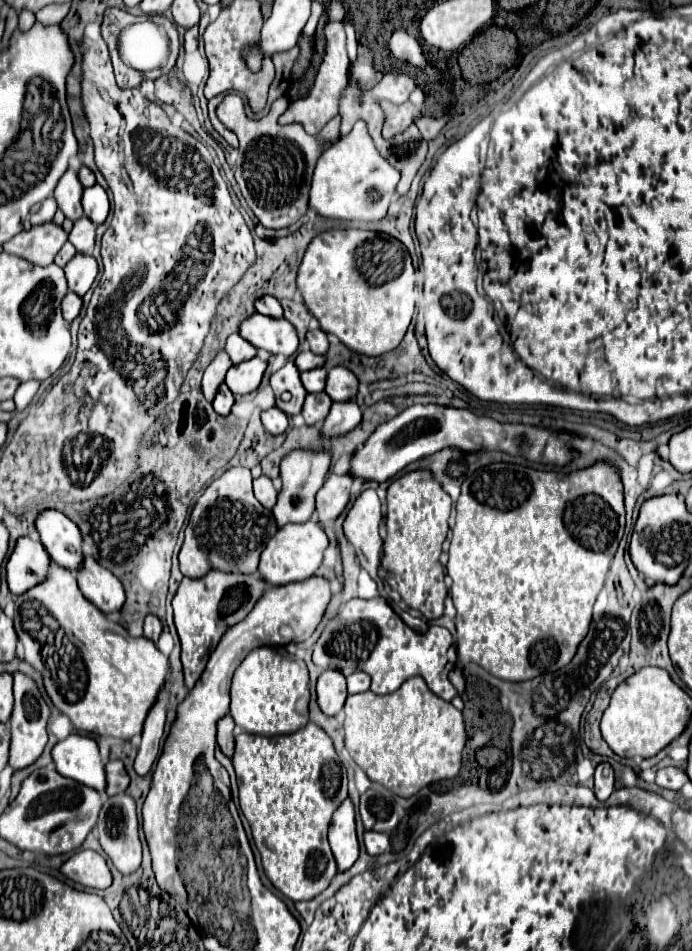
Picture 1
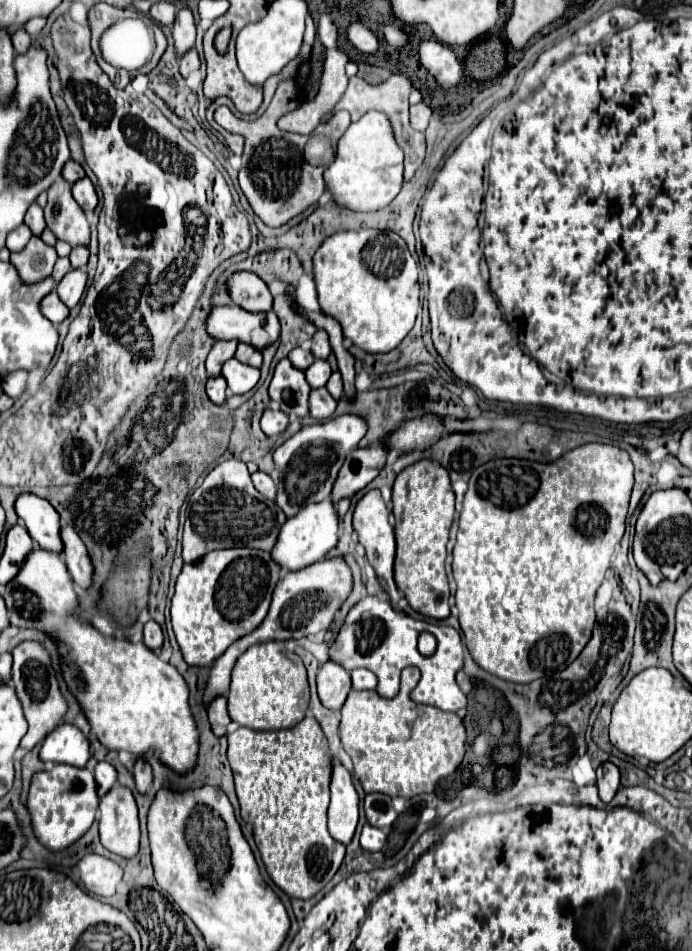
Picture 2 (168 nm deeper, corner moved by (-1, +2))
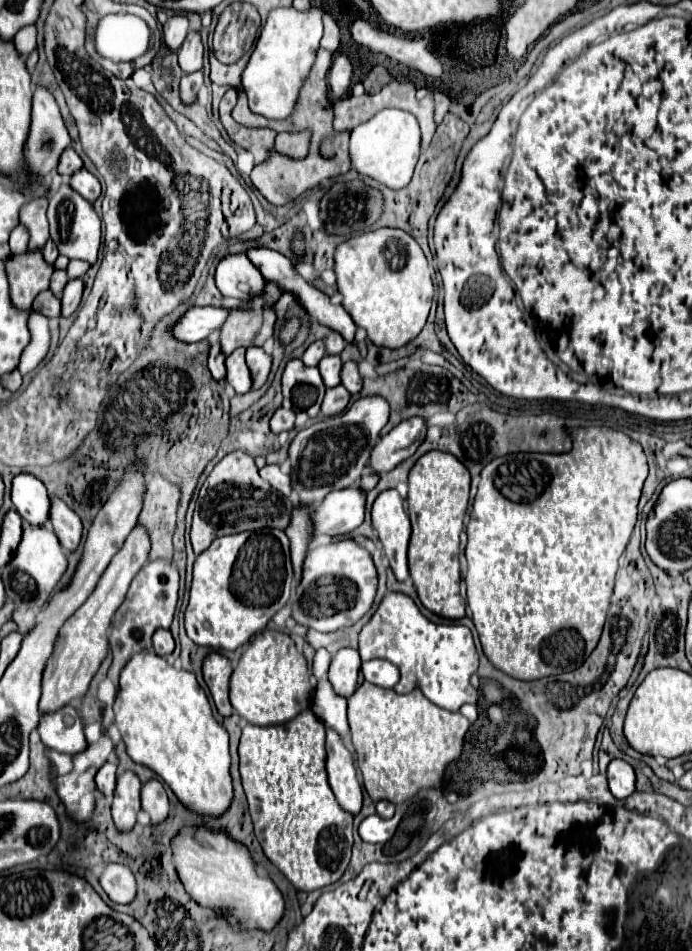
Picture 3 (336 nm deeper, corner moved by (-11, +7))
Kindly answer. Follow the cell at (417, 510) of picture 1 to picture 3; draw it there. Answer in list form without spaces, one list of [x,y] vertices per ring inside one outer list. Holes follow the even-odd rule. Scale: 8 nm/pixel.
[[[429,451],[425,453],[409,473],[409,517],[411,517],[411,541],[409,541],[409,573],[417,587],[417,595],[421,603],[435,615],[445,619],[463,619],[465,617],[465,599],[459,593],[459,535],[463,531],[463,517],[469,503],[469,485],[471,475],[467,467],[457,461],[451,453]]]

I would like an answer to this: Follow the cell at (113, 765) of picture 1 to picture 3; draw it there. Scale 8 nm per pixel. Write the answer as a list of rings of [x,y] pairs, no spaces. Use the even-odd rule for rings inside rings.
[[[107,761],[99,773],[95,775],[95,783],[97,783],[97,789],[105,795],[105,797],[111,797],[113,791],[115,791],[115,779],[117,779],[117,765]]]

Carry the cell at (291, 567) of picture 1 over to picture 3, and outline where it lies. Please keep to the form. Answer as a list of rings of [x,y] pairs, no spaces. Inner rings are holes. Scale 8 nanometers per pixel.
[[[347,487],[329,493],[321,505],[313,507],[313,525],[317,535],[345,535],[357,529],[365,519],[367,495],[361,487]]]

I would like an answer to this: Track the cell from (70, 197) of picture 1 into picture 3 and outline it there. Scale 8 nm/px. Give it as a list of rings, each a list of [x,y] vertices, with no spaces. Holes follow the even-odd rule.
[[[67,183],[59,187],[59,191],[49,199],[47,219],[51,225],[51,239],[59,249],[59,255],[65,255],[69,259],[81,259],[93,265],[97,261],[99,245],[101,245],[101,221],[89,201],[83,201],[79,193],[69,189]]]

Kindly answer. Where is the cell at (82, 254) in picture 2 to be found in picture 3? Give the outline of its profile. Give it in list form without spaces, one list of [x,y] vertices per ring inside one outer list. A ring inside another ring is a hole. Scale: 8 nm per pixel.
[[[73,259],[73,261],[69,261],[67,275],[69,275],[69,279],[81,279],[81,277],[87,273],[87,269],[89,269],[87,261],[77,261],[77,259]]]

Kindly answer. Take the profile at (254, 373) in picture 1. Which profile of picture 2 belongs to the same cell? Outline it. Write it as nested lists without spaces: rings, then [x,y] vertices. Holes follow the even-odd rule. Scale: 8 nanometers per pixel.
[[[231,358],[223,364],[223,378],[233,394],[245,394],[259,382],[259,370]]]

